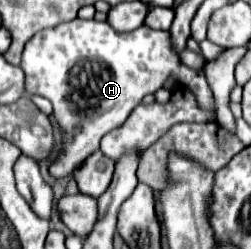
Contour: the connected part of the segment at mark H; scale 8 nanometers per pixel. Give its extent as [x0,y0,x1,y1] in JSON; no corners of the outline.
[20,19,214,177]

